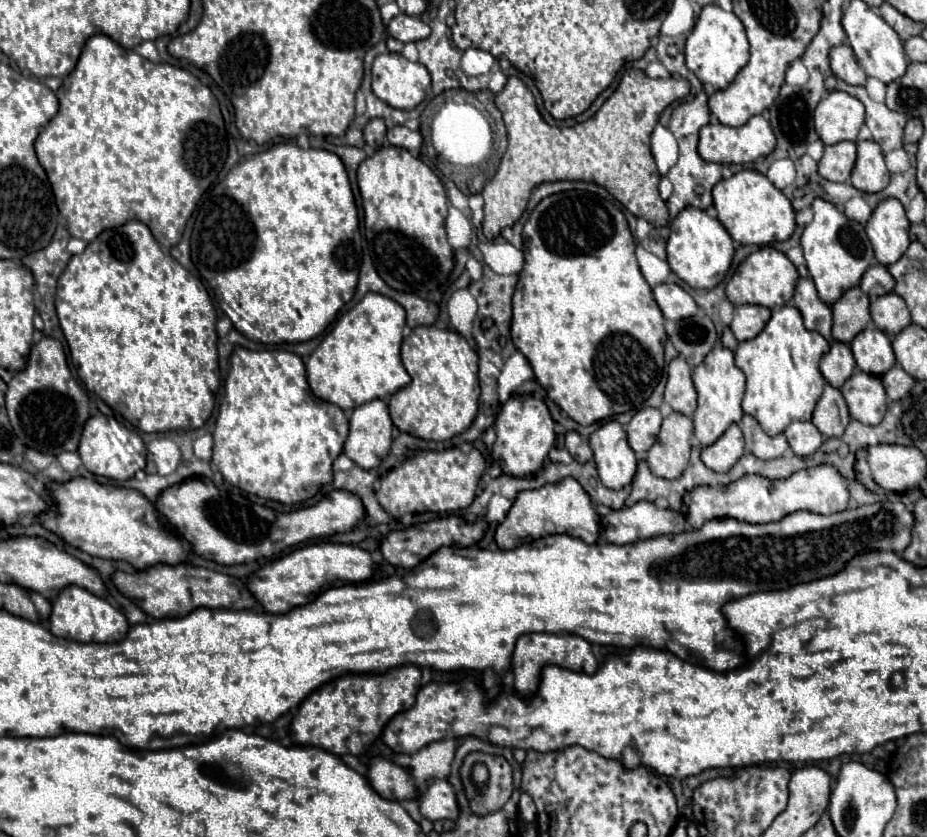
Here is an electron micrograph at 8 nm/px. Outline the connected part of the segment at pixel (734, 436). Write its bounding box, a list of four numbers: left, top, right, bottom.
[701,424,745,472]

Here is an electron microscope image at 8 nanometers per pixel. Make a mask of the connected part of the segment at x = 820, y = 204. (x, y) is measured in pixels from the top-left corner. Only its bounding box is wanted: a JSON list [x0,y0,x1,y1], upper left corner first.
[801,198,875,306]

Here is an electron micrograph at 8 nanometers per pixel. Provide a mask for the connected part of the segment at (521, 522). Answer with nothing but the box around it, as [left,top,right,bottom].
[495,478,601,550]

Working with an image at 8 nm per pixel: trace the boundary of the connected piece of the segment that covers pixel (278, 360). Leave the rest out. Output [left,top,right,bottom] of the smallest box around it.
[213,346,349,504]

